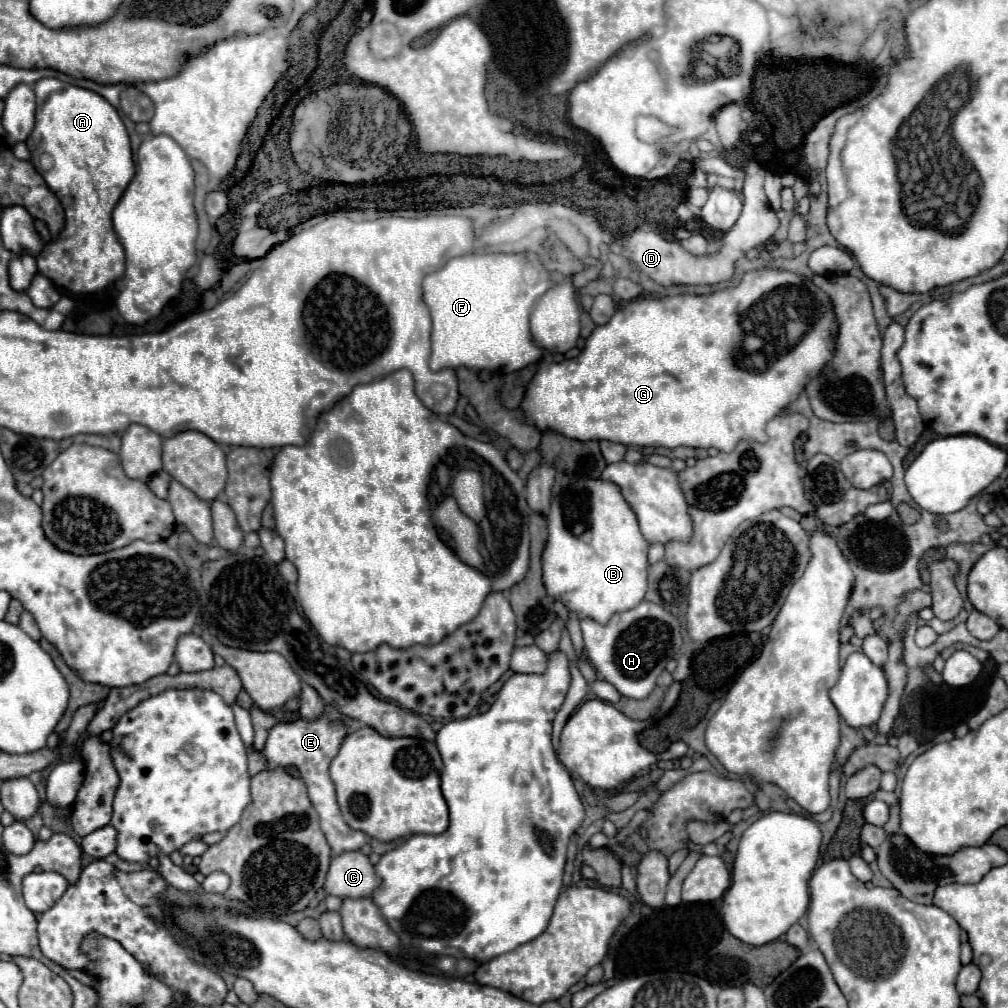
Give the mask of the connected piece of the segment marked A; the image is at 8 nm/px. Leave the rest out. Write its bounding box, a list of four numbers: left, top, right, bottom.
[26,78,136,294]

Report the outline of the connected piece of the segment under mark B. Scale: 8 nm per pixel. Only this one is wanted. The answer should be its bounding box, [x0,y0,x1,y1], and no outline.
[542,474,648,624]

